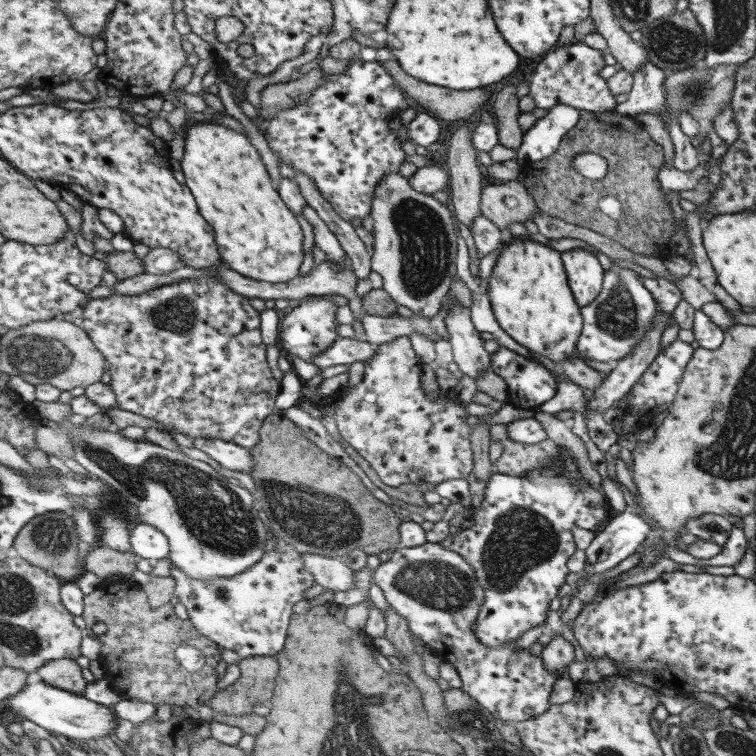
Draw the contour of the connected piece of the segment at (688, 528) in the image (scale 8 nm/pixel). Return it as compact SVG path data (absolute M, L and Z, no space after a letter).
M703 514L700 518L689 520L683 528L683 533L695 535L698 539L709 539L721 547L732 530L733 526L725 516Z

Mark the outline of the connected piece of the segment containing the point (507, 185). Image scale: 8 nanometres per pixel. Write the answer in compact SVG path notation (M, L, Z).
M519 178L487 185L482 196L482 214L501 228L505 240L510 238L511 224L533 221L537 214L541 214L535 198Z

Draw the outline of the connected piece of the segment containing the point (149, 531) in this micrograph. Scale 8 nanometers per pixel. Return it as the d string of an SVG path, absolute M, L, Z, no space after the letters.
M149 524L135 525L130 543L134 553L151 563L169 557L171 546L167 536Z

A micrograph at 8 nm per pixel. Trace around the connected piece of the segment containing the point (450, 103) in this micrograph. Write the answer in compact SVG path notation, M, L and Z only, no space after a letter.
M395 58L381 62L396 79L398 86L417 103L428 109L437 117L451 121L469 118L481 110L489 100L495 97L485 88L472 90L452 90L427 84L410 76Z

